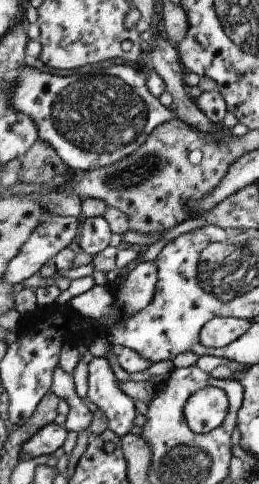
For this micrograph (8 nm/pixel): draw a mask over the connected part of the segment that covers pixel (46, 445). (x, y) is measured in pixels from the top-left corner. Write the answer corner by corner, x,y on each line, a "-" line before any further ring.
47,424
41,428
32,438
24,443
21,448
21,460
26,461
36,456
44,456
44,454
54,454
68,436
68,428
66,425

